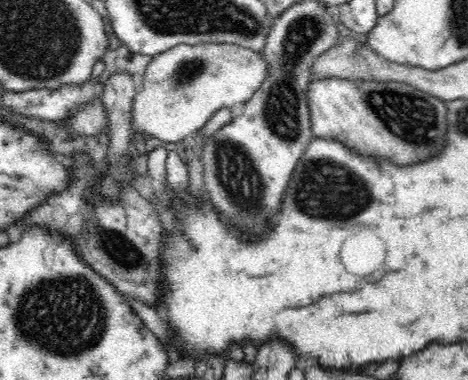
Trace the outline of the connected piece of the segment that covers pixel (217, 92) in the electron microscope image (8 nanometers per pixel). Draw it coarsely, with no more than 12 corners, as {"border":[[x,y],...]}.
{"border":[[230,43],[152,56],[132,137],[182,141],[272,70]]}

